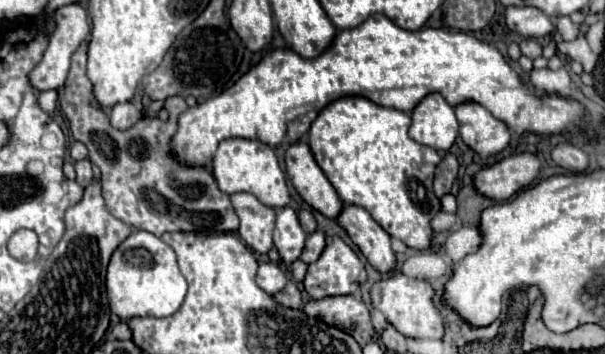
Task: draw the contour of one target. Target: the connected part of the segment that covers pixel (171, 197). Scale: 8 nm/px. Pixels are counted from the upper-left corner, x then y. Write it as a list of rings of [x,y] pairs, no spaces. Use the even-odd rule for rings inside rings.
[[[88,41],[80,43],[72,55],[70,75],[60,95],[60,109],[70,123],[72,137],[88,147],[90,161],[100,167],[102,195],[108,211],[134,229],[150,231],[156,237],[166,231],[236,231],[238,215],[232,209],[230,197],[218,189],[212,173],[208,173],[204,167],[180,165],[170,157],[170,139],[176,133],[178,115],[186,109],[184,99],[174,97],[166,101],[166,109],[170,113],[168,121],[158,117],[142,117],[134,127],[126,131],[114,129],[106,111],[98,105],[92,83],[86,77],[86,53]]]

